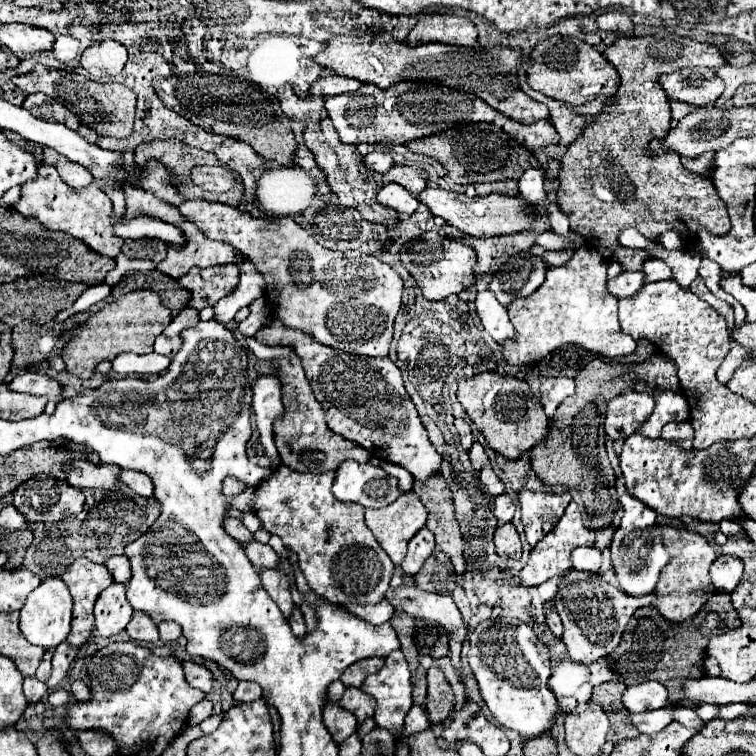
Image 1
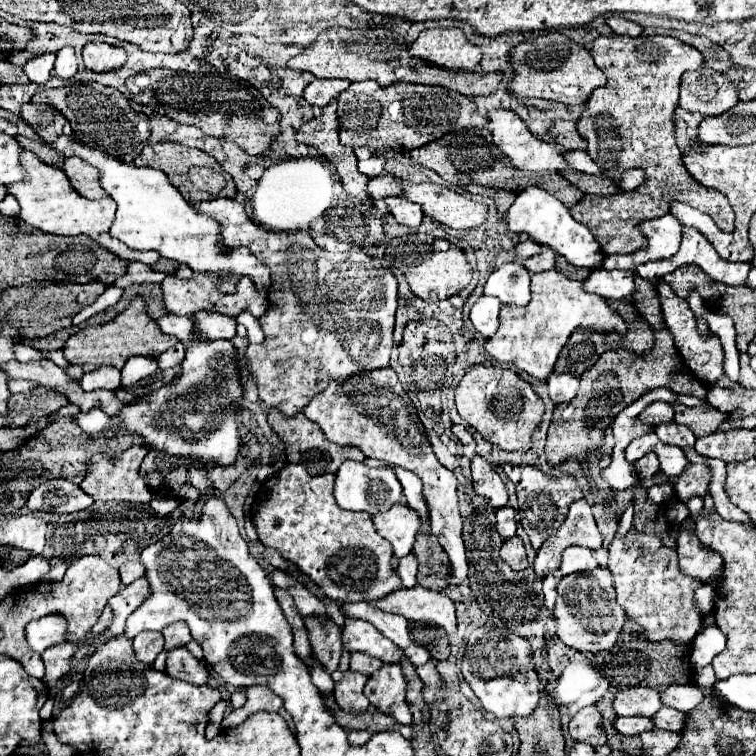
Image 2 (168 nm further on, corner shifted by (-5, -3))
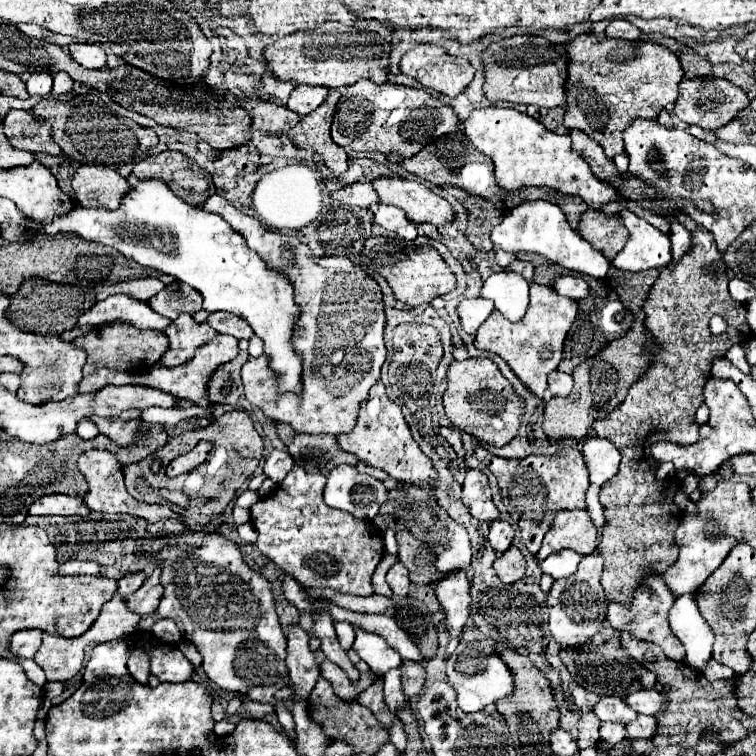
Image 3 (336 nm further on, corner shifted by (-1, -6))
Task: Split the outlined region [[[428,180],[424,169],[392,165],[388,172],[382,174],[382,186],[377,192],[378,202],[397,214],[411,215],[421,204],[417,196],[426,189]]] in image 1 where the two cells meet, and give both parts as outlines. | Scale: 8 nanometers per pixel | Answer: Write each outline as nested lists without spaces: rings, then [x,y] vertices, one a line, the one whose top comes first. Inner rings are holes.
[[[392,165],[388,172],[382,174],[382,185],[398,184],[399,187],[406,188],[407,192],[416,197],[423,189],[426,189],[428,180],[427,172],[415,166]]]
[[[390,183],[379,187],[377,199],[380,205],[393,209],[395,213],[411,215],[420,206],[418,197],[413,196],[406,188],[399,187],[398,184]]]

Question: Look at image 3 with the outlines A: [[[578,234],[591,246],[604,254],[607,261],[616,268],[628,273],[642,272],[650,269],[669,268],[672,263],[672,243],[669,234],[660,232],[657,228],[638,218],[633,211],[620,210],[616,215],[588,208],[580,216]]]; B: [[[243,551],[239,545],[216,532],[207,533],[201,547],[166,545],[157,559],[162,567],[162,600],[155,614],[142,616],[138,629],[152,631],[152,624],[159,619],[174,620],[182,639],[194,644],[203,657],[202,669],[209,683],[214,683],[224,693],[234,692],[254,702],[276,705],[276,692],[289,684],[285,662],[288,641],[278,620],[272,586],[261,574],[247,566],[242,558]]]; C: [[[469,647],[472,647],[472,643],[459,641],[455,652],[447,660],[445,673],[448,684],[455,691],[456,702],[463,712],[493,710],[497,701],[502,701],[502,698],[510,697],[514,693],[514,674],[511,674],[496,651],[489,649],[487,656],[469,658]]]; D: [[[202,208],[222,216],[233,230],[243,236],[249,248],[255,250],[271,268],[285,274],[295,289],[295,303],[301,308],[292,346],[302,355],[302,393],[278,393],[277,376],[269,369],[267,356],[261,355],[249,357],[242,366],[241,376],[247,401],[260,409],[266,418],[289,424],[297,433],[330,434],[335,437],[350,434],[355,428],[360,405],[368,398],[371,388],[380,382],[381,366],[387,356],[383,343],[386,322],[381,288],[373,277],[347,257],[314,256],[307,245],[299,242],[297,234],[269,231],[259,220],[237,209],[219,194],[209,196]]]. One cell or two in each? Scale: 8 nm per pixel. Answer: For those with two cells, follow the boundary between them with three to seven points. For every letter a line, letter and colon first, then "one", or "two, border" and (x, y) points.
A: two, border (616, 214), (625, 226), (628, 235), (627, 241), (612, 260), (612, 263)
B: one
C: one
D: one

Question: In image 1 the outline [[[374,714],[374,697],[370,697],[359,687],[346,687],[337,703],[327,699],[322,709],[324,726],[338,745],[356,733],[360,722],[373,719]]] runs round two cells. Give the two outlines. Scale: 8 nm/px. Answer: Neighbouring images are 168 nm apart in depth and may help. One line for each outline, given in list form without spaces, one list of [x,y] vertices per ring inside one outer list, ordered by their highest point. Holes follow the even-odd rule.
[[[346,687],[337,704],[354,714],[359,723],[366,719],[373,719],[375,714],[374,697],[370,697],[359,687]]]
[[[326,700],[322,709],[323,723],[328,732],[334,737],[334,741],[339,745],[357,730],[358,720],[354,714],[341,708],[339,704]]]

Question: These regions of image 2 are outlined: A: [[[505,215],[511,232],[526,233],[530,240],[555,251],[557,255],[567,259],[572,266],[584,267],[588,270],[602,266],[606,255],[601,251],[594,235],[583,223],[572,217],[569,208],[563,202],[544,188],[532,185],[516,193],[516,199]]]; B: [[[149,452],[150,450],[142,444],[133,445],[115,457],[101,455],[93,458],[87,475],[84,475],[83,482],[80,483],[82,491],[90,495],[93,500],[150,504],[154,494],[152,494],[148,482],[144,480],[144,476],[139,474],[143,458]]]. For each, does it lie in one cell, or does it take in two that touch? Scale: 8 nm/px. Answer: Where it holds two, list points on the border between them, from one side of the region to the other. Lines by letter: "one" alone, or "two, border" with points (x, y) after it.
A: one
B: one

